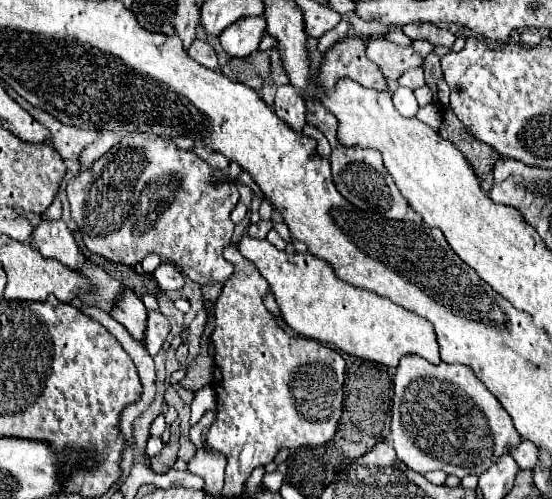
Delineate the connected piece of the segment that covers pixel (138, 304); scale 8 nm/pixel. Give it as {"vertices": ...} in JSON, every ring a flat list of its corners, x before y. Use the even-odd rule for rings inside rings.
{"vertices":[[126,291,126,293,118,299,118,303,116,303,116,307,110,311,110,315,112,315,118,323,122,323,136,341,140,341,142,345,146,343,146,341,144,341,144,331,146,331,148,313,146,313,146,307,144,307,144,303,140,301,138,295,134,295,132,291]]}

